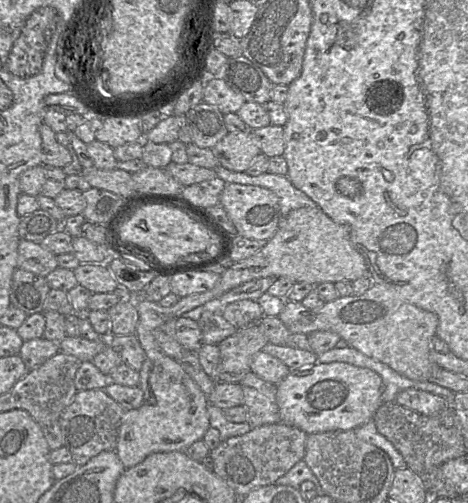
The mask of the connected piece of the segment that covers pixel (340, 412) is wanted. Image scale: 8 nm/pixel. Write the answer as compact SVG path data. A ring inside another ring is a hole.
M347 362L315 363L296 370L277 384L276 399L282 423L307 435L354 430L371 420L383 404L384 383L375 371Z

